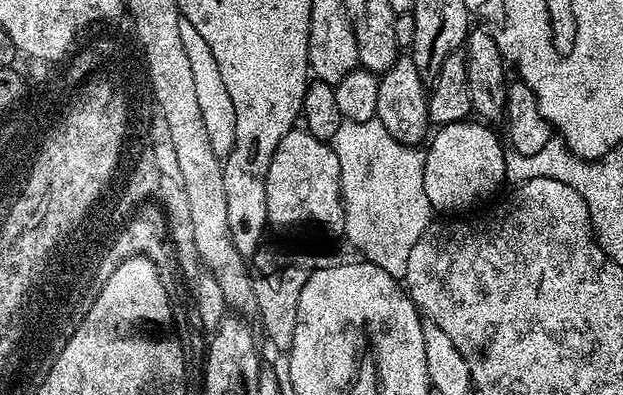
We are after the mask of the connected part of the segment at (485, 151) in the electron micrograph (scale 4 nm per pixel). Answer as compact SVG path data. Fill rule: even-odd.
M466 120L447 124L436 131L437 135L434 133L428 139L427 149L424 151L423 183L427 198L434 211L472 211L469 209L476 202L491 197L500 186L506 185L506 147L501 147L500 140L484 125L488 126L481 120Z

